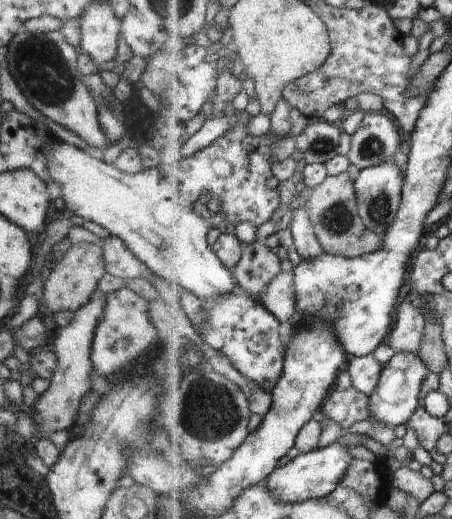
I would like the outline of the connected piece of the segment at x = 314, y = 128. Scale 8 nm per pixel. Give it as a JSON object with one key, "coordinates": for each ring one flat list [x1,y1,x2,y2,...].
{"coordinates":[[319,118,297,137,296,148,303,152,308,164,328,163,341,155,341,134,343,130,340,123]]}

